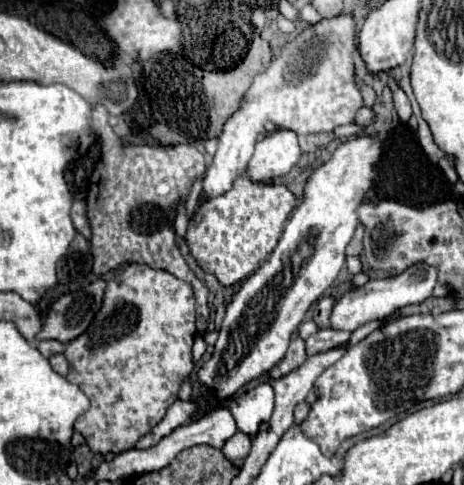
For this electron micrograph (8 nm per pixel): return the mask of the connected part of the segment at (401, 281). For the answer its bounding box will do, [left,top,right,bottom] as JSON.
[330,265,436,331]

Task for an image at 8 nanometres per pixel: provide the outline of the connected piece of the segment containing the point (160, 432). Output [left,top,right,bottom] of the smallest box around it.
[136,399,196,449]

